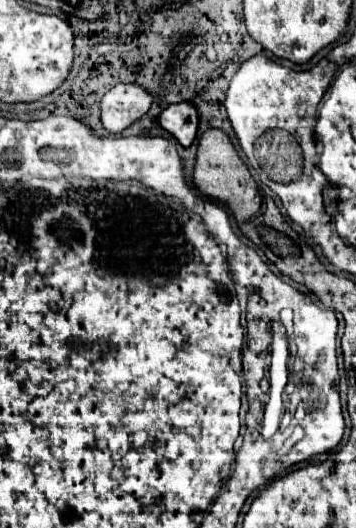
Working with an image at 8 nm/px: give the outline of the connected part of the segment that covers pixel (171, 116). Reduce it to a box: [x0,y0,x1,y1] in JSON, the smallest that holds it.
[159,101,199,147]

